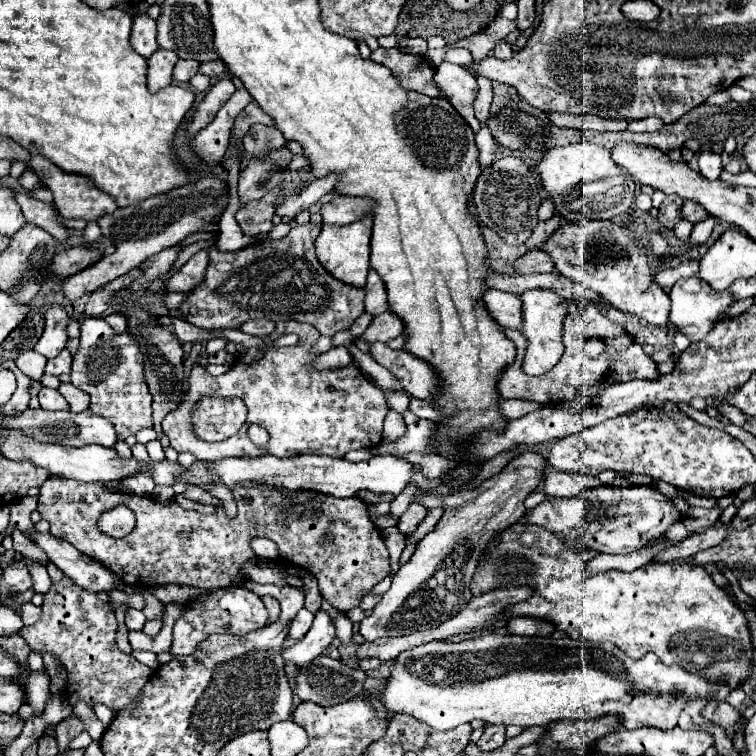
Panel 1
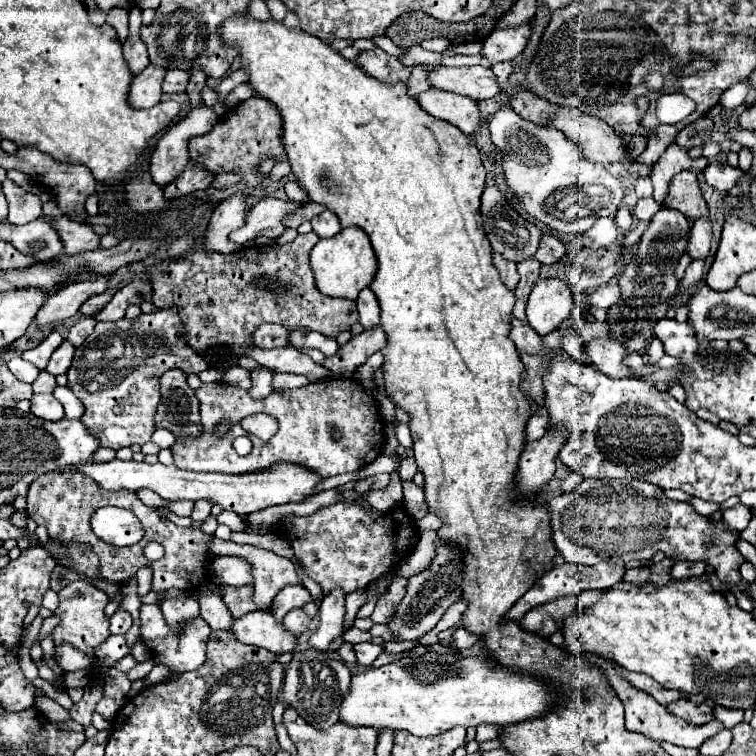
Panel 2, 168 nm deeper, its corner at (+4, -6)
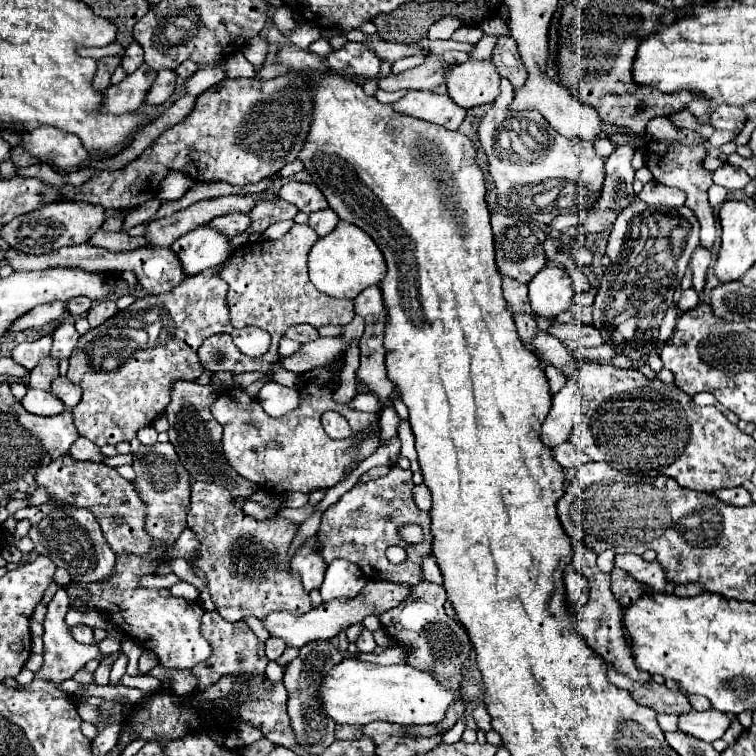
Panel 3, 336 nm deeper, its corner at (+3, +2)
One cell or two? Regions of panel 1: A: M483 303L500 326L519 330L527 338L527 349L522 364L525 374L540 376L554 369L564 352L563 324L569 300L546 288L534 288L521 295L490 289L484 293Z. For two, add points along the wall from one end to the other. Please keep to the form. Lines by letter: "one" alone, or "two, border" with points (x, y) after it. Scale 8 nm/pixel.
A: two, border (521, 295), (521, 313), (521, 330)

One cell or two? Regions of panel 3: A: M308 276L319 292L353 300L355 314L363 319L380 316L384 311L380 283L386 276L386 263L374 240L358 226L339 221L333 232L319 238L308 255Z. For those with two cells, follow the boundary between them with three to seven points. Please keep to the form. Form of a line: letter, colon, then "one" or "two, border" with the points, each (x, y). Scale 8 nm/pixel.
A: two, border (379, 285), (366, 287), (353, 300)

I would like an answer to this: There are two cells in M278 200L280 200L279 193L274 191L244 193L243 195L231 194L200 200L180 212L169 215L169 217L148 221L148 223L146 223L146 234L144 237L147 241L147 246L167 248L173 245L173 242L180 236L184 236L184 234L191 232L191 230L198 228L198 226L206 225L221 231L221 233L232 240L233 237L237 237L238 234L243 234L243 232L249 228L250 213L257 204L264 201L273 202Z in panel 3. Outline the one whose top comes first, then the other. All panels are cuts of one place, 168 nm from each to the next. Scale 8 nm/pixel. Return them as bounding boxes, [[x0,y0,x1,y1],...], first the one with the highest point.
[[144,191,280,247],[206,213,250,240]]

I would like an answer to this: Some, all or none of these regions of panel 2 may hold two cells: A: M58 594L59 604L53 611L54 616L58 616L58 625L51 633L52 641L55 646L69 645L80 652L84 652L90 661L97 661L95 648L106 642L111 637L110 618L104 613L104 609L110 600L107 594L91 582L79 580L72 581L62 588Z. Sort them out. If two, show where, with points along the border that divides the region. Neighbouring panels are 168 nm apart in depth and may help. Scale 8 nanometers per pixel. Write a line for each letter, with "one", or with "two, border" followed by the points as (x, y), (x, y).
A: one

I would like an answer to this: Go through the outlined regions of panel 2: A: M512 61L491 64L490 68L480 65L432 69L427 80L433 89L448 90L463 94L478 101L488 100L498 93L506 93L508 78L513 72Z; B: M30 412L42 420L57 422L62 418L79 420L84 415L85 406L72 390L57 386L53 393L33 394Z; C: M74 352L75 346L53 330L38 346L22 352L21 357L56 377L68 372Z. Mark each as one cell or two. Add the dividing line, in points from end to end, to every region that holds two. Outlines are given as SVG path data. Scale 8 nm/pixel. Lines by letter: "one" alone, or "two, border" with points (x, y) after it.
A: two, border (491, 67), (490, 69), (495, 75), (501, 92)
B: two, border (53, 393), (53, 397), (62, 406), (65, 417)
C: two, border (64, 340), (51, 354), (45, 369)

